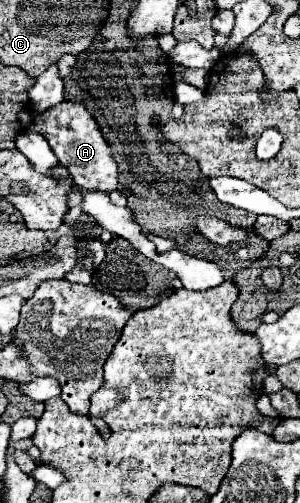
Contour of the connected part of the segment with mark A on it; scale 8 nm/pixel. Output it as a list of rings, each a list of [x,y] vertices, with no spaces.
[[[64,100],[56,108],[46,110],[40,116],[34,116],[32,130],[40,132],[60,164],[68,166],[76,186],[84,190],[100,190],[100,192],[114,192],[118,186],[118,164],[112,158],[110,144],[106,142],[96,118],[88,112],[88,108],[82,102],[70,102]]]

